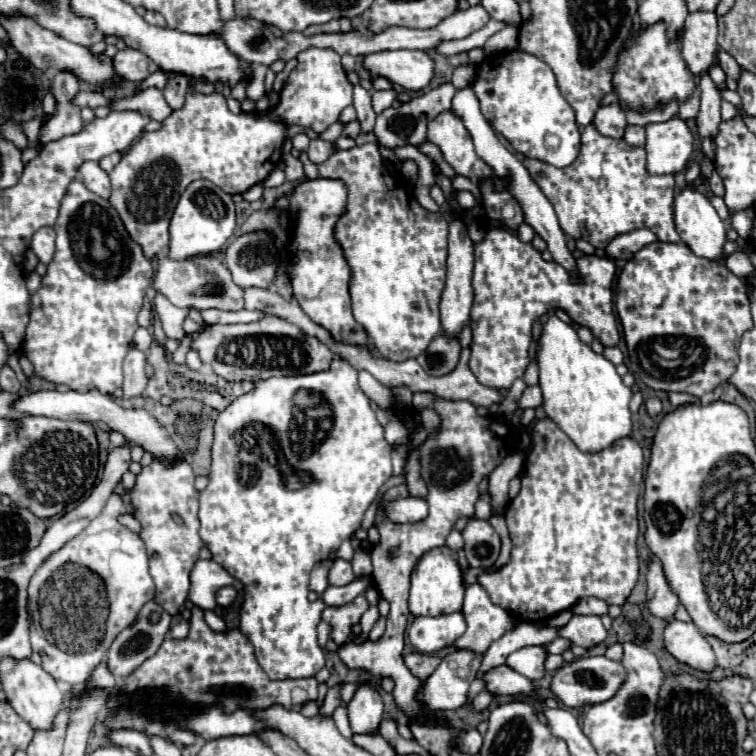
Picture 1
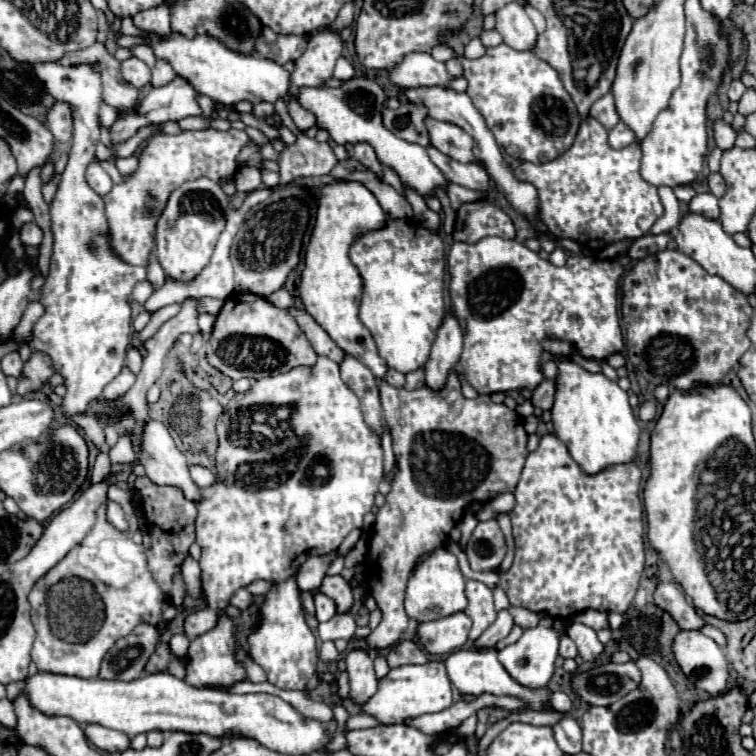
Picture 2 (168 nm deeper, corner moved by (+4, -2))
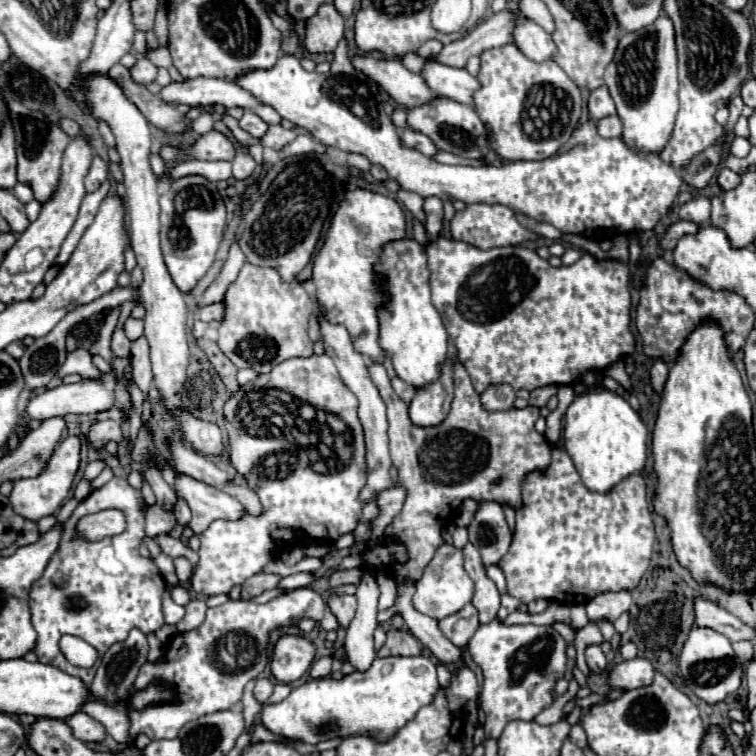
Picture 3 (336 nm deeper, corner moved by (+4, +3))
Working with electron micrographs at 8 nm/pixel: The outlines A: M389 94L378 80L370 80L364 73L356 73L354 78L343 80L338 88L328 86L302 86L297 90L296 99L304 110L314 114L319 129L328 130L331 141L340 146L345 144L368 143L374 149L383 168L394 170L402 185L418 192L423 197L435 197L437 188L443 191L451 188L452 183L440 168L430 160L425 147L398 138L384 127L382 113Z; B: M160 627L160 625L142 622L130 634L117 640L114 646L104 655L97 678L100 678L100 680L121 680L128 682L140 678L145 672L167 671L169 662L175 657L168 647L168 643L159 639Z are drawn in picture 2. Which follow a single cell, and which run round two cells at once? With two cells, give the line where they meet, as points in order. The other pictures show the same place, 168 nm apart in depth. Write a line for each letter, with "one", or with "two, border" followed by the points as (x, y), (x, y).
A: one
B: two, border (161, 641), (147, 661), (144, 667), (146, 671)

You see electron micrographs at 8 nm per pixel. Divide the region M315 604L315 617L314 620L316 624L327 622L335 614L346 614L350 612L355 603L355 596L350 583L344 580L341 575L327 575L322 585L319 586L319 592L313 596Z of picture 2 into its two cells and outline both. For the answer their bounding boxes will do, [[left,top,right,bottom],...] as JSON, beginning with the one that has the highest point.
[[319,575,355,614],[313,592,337,624]]

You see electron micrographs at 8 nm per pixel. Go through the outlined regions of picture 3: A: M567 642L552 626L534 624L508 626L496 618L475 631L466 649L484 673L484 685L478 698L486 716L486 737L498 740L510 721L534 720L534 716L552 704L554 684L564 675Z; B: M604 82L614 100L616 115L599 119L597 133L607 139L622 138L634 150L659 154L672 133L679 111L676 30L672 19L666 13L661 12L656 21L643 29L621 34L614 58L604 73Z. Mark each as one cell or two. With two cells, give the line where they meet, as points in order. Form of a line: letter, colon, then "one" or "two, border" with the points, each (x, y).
A: one
B: two, border (617, 113), (617, 116), (622, 121), (621, 137)

